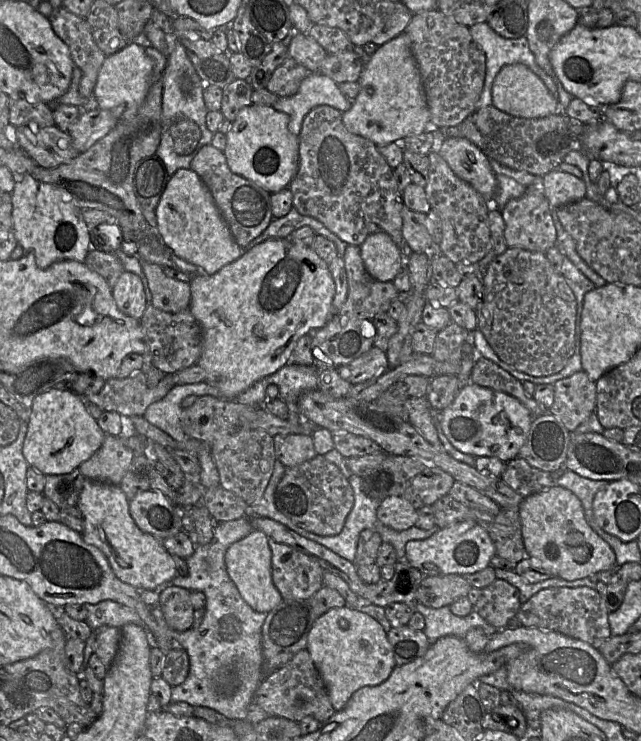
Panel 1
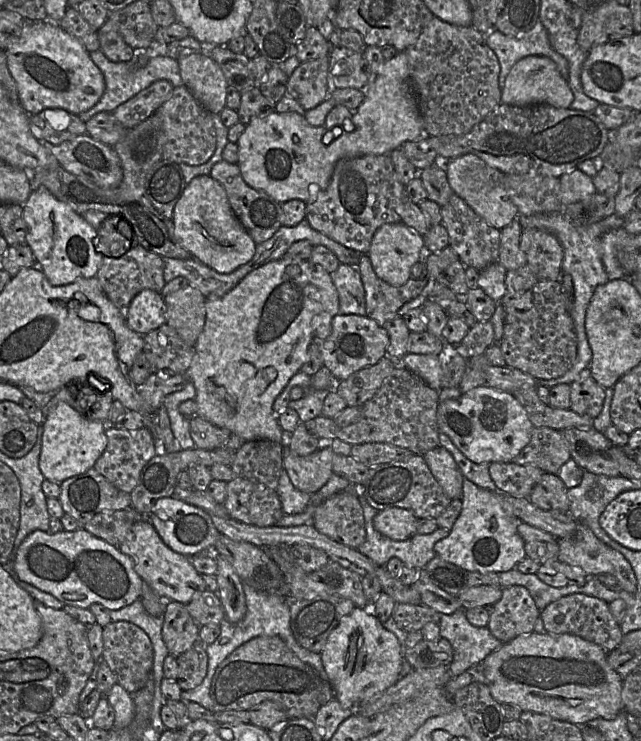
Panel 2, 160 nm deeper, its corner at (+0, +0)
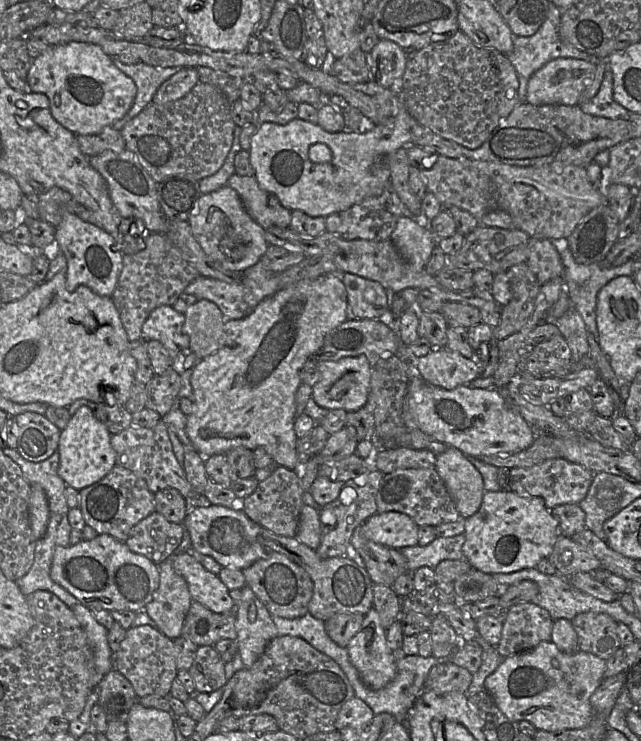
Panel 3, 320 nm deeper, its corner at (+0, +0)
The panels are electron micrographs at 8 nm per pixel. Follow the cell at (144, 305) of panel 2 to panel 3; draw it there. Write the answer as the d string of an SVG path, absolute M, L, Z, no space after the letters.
M172 306L155 308L142 326L144 341L159 341L172 356L189 354L189 338L183 334L184 314L177 312Z

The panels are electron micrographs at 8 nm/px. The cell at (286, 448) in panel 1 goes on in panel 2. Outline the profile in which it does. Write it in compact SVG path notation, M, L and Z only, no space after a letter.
M284 448L283 470L297 489L309 494L319 491L334 473L321 449L307 456L298 456Z

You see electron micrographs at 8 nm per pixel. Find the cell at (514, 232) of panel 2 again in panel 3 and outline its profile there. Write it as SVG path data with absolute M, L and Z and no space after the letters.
M530 237L528 248L529 253L525 263L540 284L555 278L563 278L563 263L551 240Z

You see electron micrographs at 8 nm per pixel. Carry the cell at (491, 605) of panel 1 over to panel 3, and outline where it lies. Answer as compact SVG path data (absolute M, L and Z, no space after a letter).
M533 602L515 604L503 617L501 639L495 648L506 658L550 642L553 623L545 608Z

